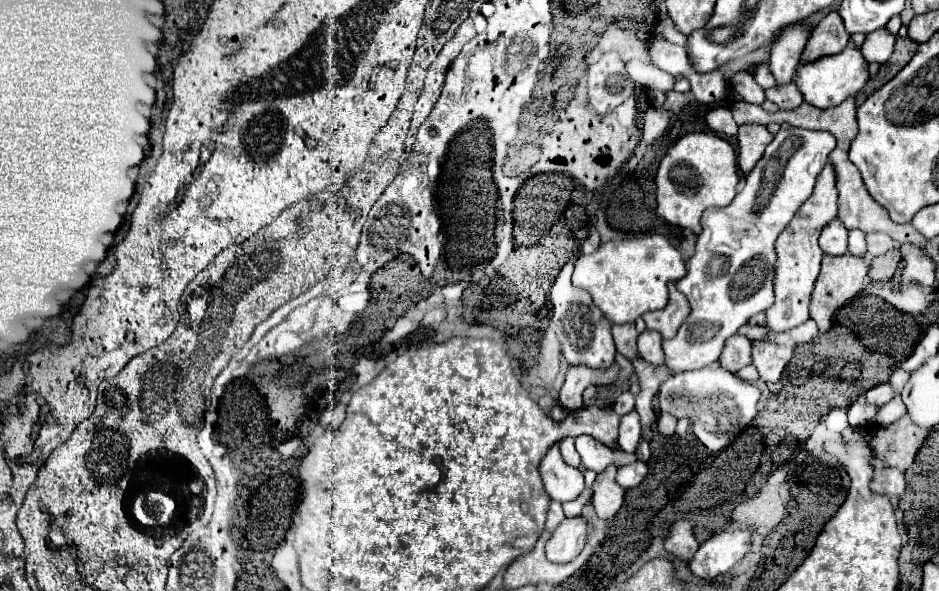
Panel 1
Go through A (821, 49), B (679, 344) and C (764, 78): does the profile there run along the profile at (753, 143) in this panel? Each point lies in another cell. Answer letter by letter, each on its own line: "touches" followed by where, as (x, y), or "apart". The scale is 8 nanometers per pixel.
A: apart
B: touches (761, 156)
C: apart

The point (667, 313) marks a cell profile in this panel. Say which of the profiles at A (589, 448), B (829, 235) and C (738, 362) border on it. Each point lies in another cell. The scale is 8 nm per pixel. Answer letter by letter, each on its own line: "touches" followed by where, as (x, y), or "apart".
A: apart
B: apart
C: apart

